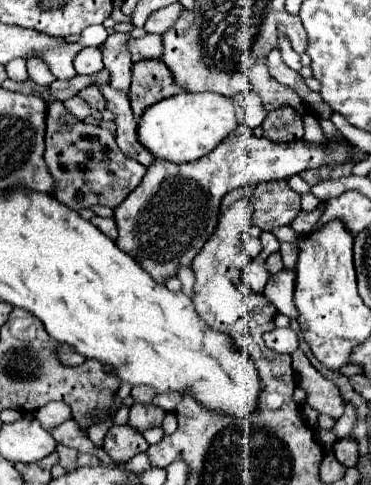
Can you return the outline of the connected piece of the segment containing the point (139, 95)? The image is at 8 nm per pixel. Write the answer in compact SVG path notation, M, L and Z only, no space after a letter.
M138 61L132 65L132 85L130 85L130 103L136 117L142 111L160 99L174 97L182 89L174 83L172 73L162 61Z

